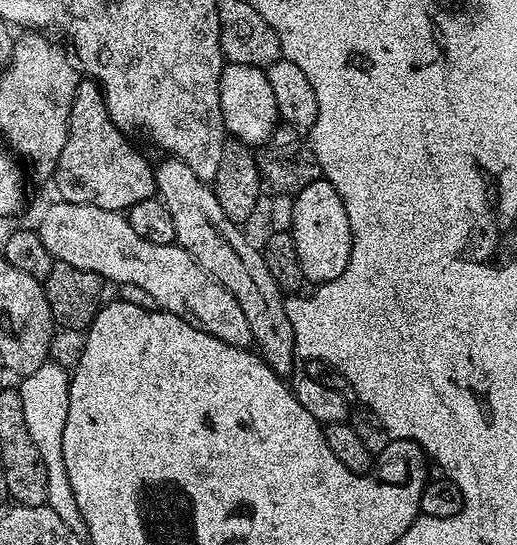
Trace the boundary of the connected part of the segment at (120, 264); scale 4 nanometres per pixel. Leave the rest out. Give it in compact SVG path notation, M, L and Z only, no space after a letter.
M55 202L45 209L38 224L42 245L50 249L55 262L92 271L109 284L138 285L154 297L159 310L169 311L189 323L195 323L206 333L226 341L226 345L253 346L250 321L246 321L242 305L238 305L232 294L217 279L208 275L206 269L190 257L190 253L183 251L179 245L154 245L154 241L142 241L119 211L98 209L94 205Z

